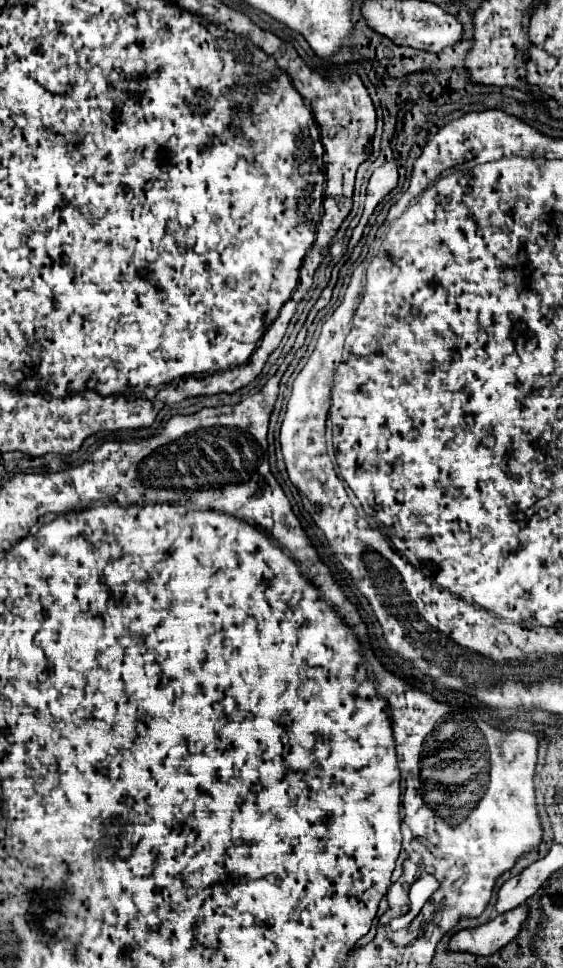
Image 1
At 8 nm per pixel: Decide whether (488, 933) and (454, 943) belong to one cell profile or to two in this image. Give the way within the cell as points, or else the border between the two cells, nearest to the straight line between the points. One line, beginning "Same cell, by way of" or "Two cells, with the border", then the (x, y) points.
Same cell, by way of (472, 945)

